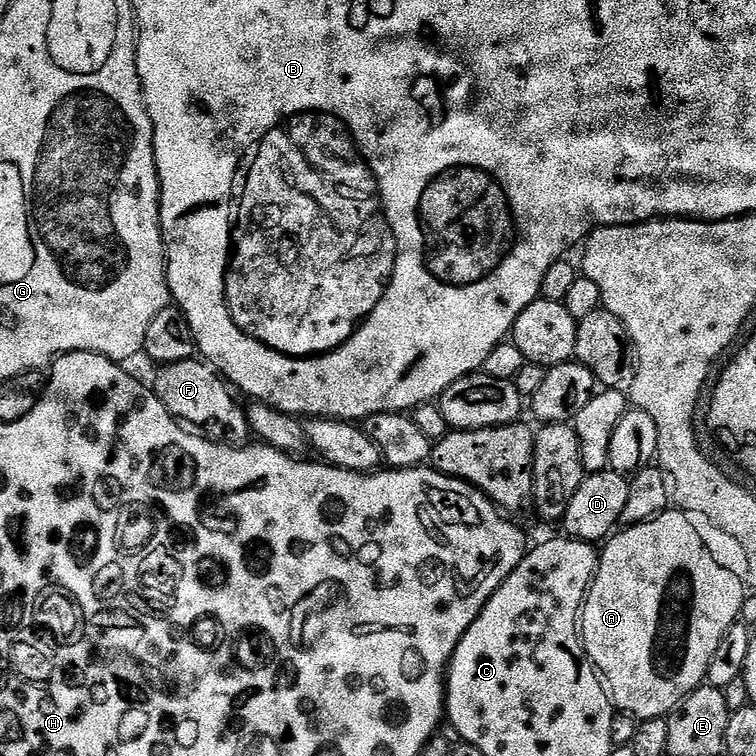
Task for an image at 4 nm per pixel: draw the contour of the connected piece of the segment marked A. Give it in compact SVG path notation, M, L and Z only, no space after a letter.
M663 512L641 524L621 527L608 537L603 548L598 556L596 577L580 614L584 649L619 711L629 712L637 721L667 717L695 688L705 683L719 643L732 624L741 619L740 584L716 567L683 516Z

